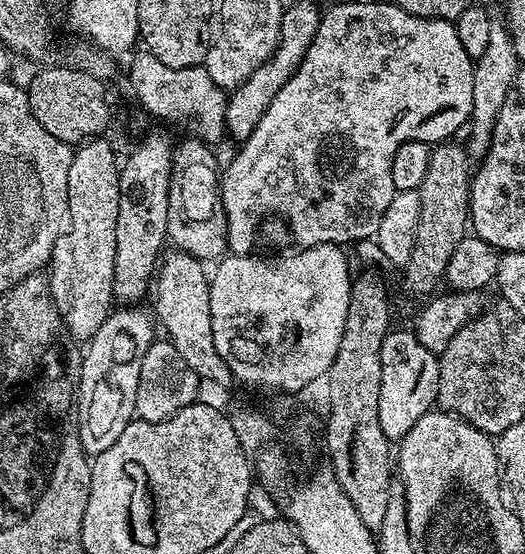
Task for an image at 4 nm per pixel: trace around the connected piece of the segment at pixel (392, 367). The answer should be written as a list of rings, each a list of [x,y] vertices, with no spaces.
[[[389,330],[382,341],[382,389],[378,393],[378,422],[382,425],[382,433],[390,441],[399,441],[418,425],[418,421],[427,411],[433,410],[438,393],[438,377],[440,376],[440,360],[437,352],[426,349],[422,341],[416,336],[415,330]]]

